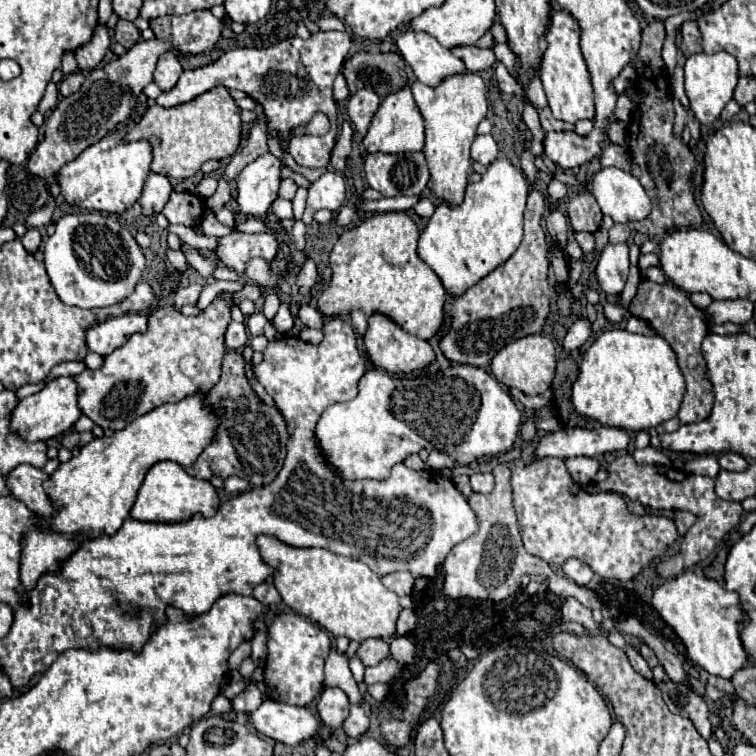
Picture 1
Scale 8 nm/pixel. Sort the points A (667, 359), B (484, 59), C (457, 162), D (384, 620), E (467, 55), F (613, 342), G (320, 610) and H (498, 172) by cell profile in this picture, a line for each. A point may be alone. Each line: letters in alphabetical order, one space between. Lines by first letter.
A F
B E
C
D G
H

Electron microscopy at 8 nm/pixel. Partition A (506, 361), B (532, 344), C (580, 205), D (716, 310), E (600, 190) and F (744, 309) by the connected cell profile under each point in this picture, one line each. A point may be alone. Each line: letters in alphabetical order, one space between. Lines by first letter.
A B
C
D F
E

